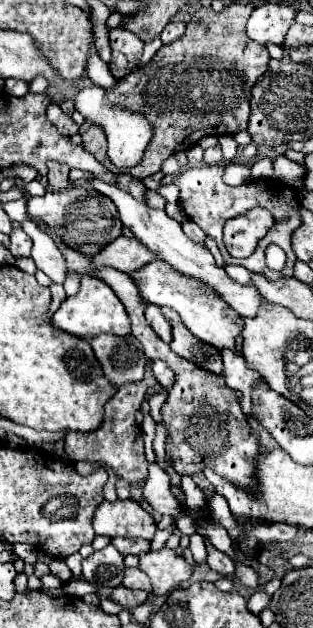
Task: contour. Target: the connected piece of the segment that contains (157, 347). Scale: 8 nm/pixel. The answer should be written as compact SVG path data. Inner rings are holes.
M55 233L51 237L57 241L59 249L63 251L63 255L67 259L69 273L77 271L81 277L91 273L89 277L97 277L97 279L105 281L115 291L115 295L119 295L119 301L125 305L125 311L131 319L131 335L137 337L137 341L143 345L145 355L149 359L165 361L167 367L175 373L175 385L169 391L167 403L161 407L161 417L163 417L163 423L169 433L167 463L173 465L179 475L189 475L195 481L195 485L203 491L205 499L215 495L213 487L209 487L209 481L203 475L205 467L213 467L213 471L217 471L217 475L221 475L223 479L229 479L231 483L237 483L237 487L249 491L249 487L253 485L253 459L257 459L257 455L259 455L259 439L257 439L255 431L249 427L247 417L241 411L239 399L237 399L235 391L227 387L223 375L209 373L209 371L193 365L191 361L181 359L179 355L171 353L167 343L157 339L155 331L145 321L145 315L143 315L145 305L139 303L137 287L129 275L125 275L117 269L111 269L111 267L103 267L101 271L89 271L89 257L65 247Z

